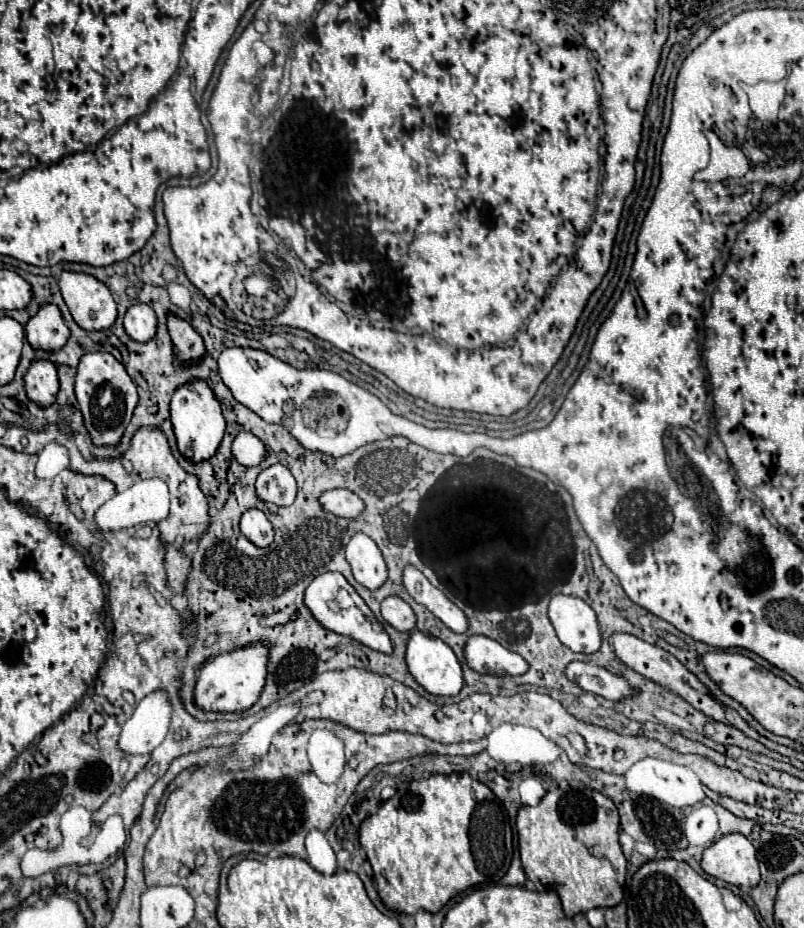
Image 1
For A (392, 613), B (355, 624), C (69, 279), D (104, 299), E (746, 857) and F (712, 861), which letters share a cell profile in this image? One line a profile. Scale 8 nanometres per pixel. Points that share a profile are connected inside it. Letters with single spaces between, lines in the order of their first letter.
A
B
C D
E F

